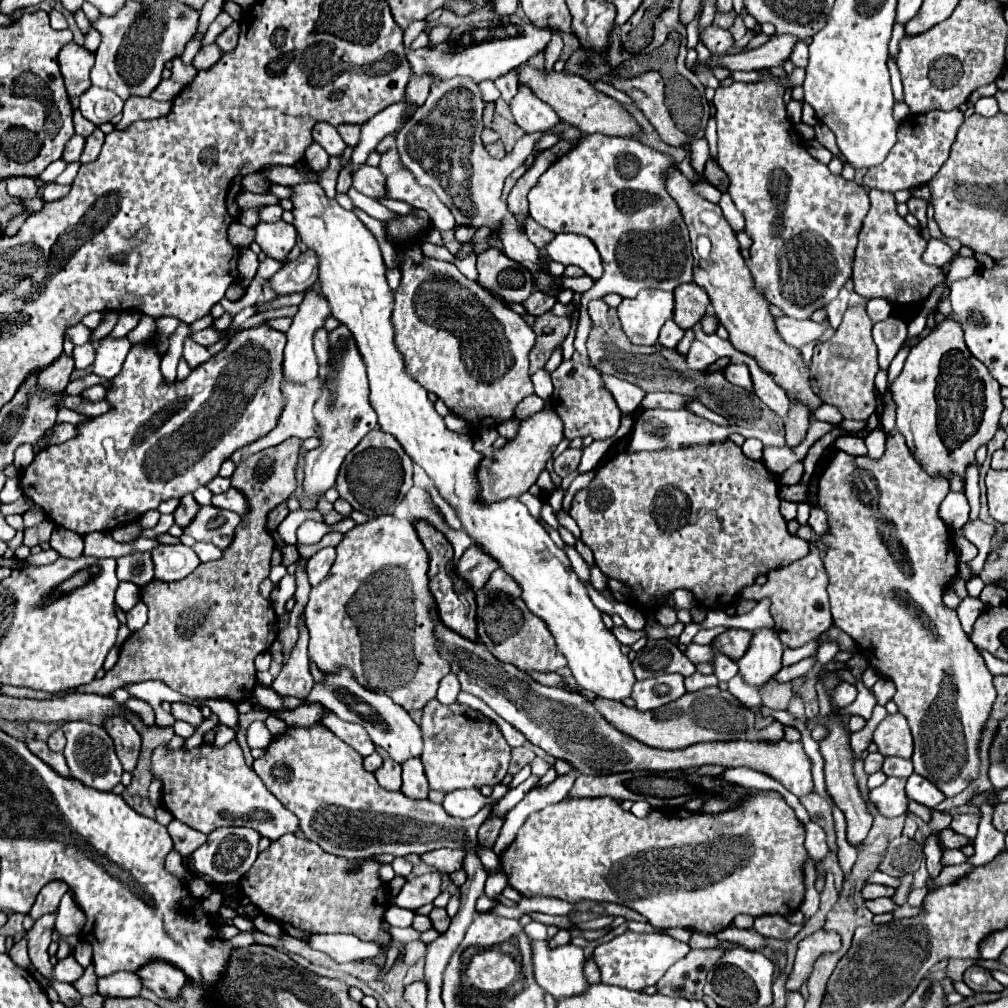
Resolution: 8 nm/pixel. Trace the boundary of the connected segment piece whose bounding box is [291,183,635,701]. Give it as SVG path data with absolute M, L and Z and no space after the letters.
M319 183L295 185L291 201L295 229L301 241L319 257L321 291L329 299L333 317L351 331L365 363L371 391L369 401L377 413L379 429L401 443L413 463L435 481L439 493L457 511L471 539L495 557L501 569L521 585L523 601L531 613L547 623L577 683L605 699L621 701L629 697L635 683L631 661L621 653L621 643L615 635L605 629L599 609L591 603L585 585L573 573L567 555L551 541L543 525L529 515L519 499L505 499L493 505L479 501L475 471L483 455L473 449L469 435L459 435L445 427L443 417L427 399L427 391L405 371L403 355L393 341L393 291L385 279L387 269L373 233L355 213L345 211L335 199L327 199Z

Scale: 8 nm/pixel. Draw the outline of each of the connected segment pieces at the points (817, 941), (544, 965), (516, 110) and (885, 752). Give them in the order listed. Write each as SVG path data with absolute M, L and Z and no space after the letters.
M817 931L809 937L805 937L801 943L799 943L799 951L797 951L797 957L795 957L795 963L793 963L793 969L787 977L787 983L785 983L785 989L787 991L799 991L801 985L809 979L811 975L811 969L813 969L813 963L815 959L825 953L825 951L837 951L841 947L841 937L837 933L827 933L827 931Z
M533 941L533 969L537 983L553 995L553 999L581 995L589 989L583 973L585 955L581 947L567 943L549 949L547 941Z
M519 87L517 95L511 101L511 113L515 117L515 123L525 133L545 133L561 121L559 115L551 107L547 107L547 103L535 99L535 95L527 91L527 87Z
M901 713L887 715L873 733L873 743L877 745L883 757L903 757L911 759L913 753L913 737Z

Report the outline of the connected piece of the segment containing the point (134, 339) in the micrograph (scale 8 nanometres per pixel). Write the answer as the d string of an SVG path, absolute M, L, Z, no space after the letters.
M141 317L139 325L129 333L129 339L131 339L131 343L133 343L133 345L135 345L135 343L143 343L143 341L147 341L147 339L155 333L155 329L157 329L157 325L155 325L155 321L153 321L153 319Z

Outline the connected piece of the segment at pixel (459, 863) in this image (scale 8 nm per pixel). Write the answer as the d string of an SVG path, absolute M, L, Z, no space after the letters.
M435 849L429 851L427 855L421 857L425 863L433 865L437 871L451 875L453 871L463 867L463 859L465 859L465 849Z

